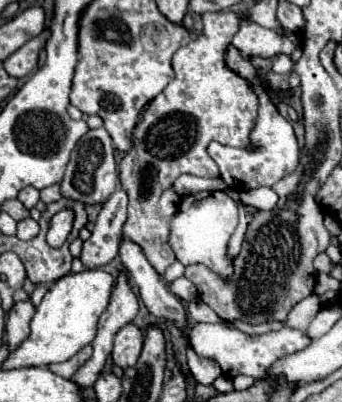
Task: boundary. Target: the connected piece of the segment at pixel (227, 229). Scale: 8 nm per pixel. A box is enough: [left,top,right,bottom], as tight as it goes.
[170,191,236,281]

